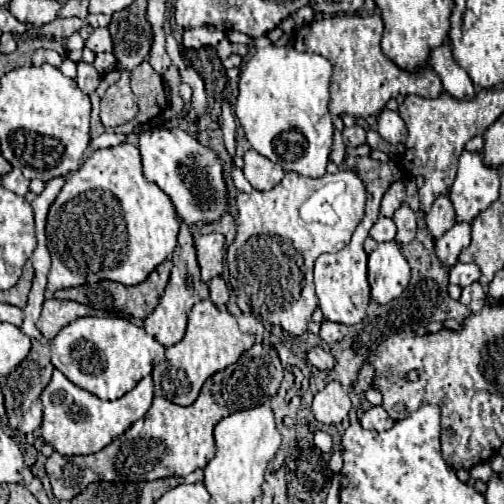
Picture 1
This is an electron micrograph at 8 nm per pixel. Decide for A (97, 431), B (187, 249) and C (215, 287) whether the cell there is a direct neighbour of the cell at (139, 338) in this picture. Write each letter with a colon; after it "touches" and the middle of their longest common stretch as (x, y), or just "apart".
A: touches (95, 394)
B: touches (153, 337)
C: apart

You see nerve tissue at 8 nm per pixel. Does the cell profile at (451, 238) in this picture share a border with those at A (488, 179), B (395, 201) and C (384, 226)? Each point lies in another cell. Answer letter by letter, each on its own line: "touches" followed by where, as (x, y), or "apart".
A: touches (463, 221)
B: apart
C: apart

